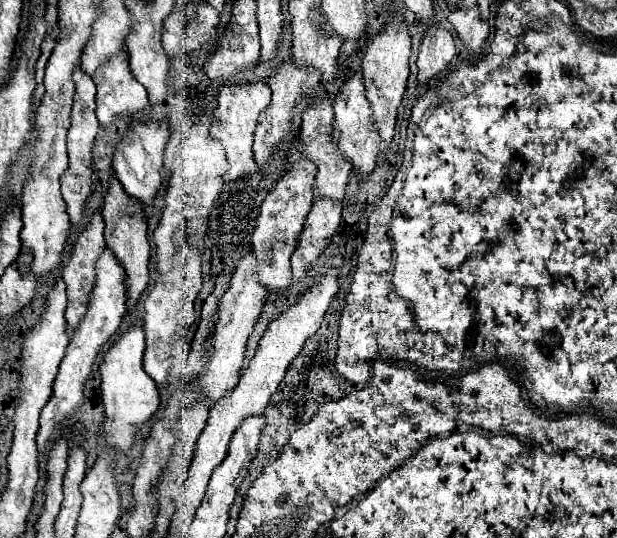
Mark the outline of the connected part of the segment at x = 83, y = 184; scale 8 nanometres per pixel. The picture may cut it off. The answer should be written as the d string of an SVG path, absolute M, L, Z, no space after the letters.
M80 64L74 68L72 72L72 80L76 84L76 92L74 92L74 100L72 100L72 112L70 112L70 128L68 128L68 156L70 156L70 166L66 168L66 172L62 174L62 196L68 204L68 214L70 214L70 222L72 226L76 224L84 224L82 222L82 204L88 200L90 196L90 164L92 164L92 144L94 138L98 134L98 118L94 114L94 96L96 96L96 84L92 82L92 78L88 74L84 74L84 70L80 68Z

